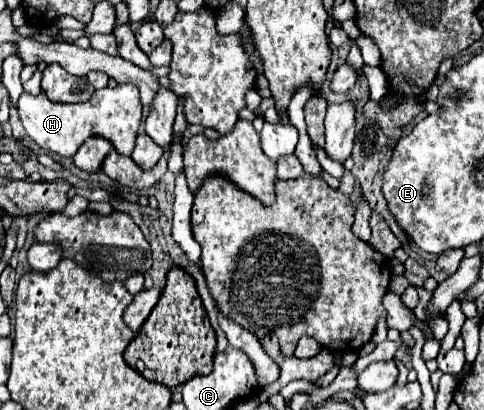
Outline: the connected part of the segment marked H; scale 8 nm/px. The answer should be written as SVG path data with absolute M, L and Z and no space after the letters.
M119 84L115 88L107 86L95 90L91 99L83 104L57 104L51 102L43 92L39 96L23 92L17 110L31 140L35 140L45 150L67 158L75 156L81 144L91 136L107 138L113 144L115 152L119 152L121 156L131 156L141 124L139 90L133 84Z

